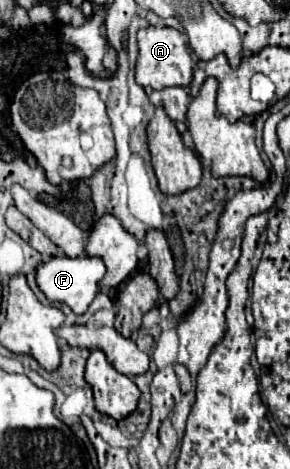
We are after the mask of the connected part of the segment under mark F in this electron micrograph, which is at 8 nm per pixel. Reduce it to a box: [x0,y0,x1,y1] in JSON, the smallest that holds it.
[36,256,106,314]

